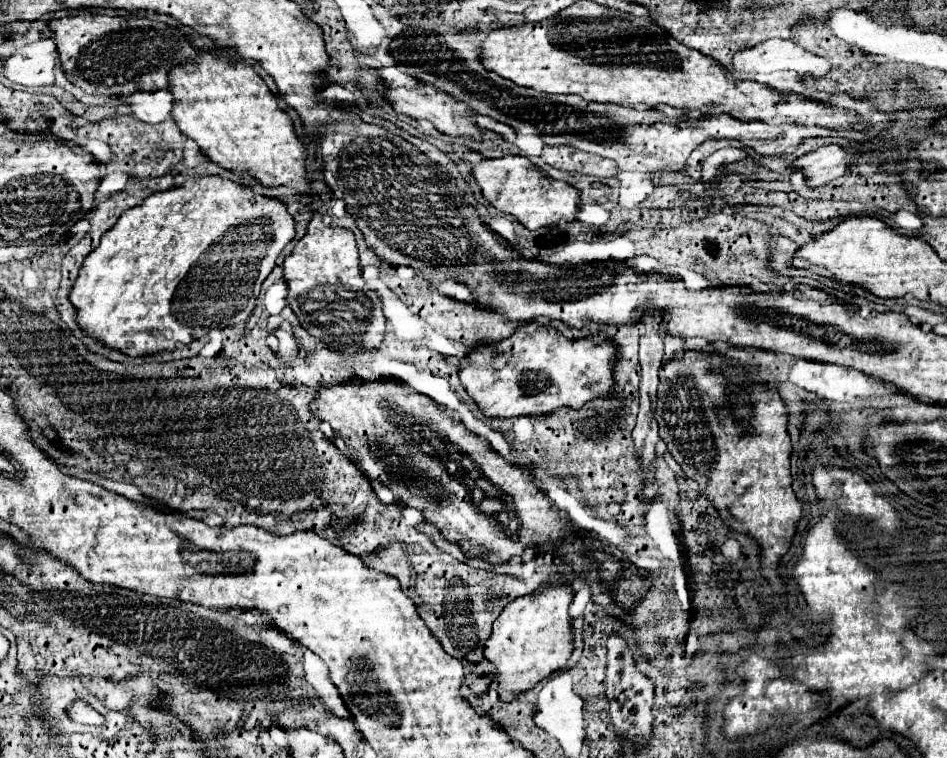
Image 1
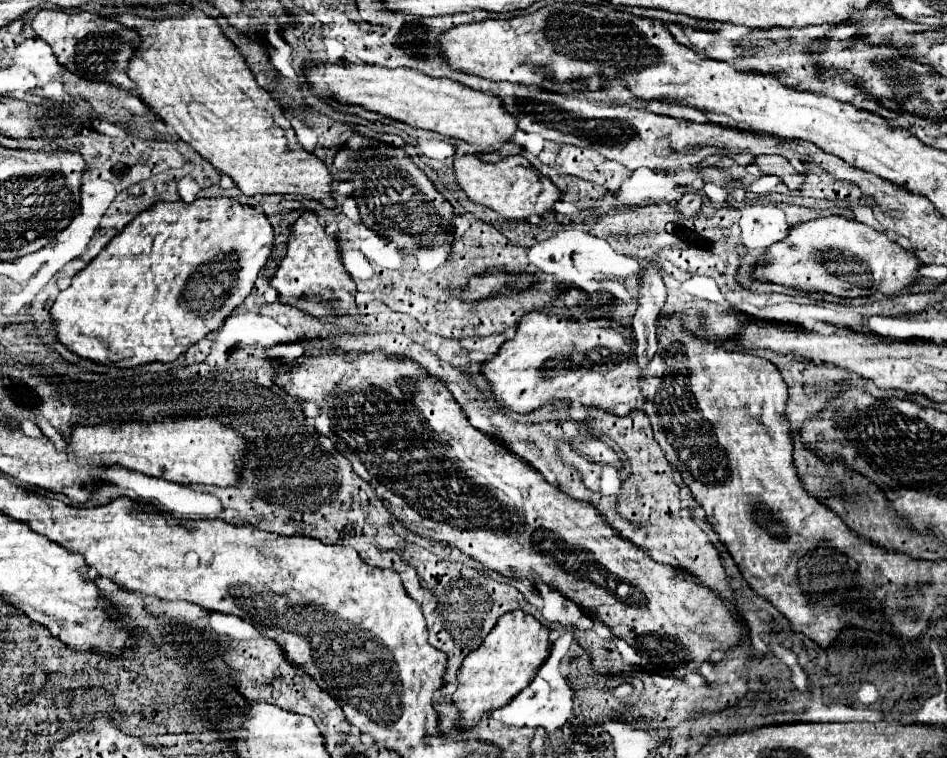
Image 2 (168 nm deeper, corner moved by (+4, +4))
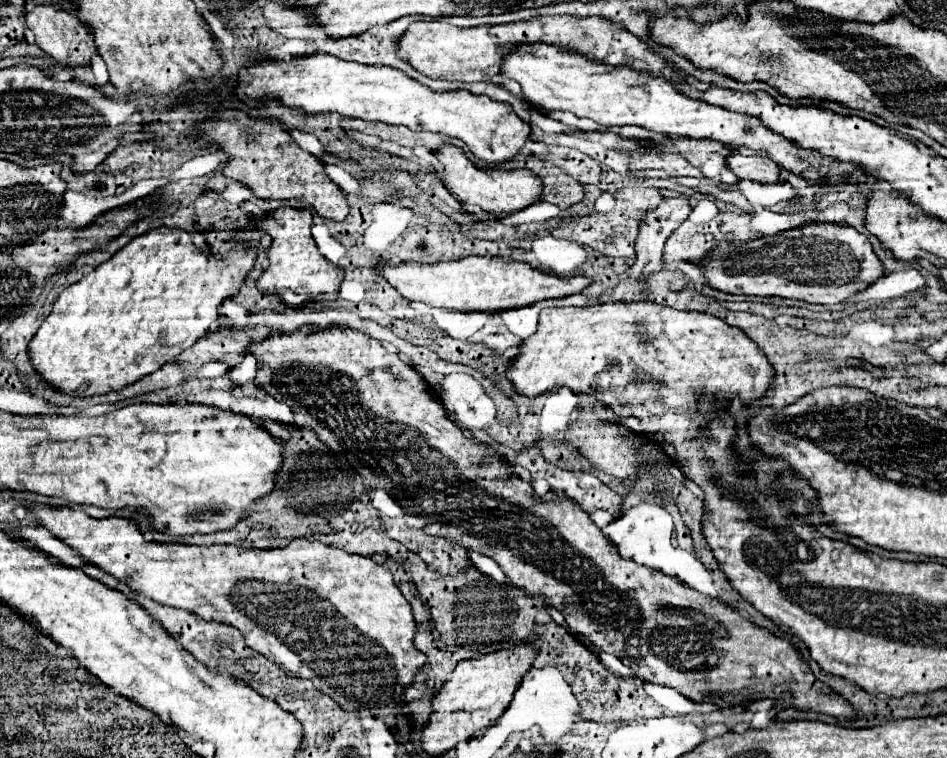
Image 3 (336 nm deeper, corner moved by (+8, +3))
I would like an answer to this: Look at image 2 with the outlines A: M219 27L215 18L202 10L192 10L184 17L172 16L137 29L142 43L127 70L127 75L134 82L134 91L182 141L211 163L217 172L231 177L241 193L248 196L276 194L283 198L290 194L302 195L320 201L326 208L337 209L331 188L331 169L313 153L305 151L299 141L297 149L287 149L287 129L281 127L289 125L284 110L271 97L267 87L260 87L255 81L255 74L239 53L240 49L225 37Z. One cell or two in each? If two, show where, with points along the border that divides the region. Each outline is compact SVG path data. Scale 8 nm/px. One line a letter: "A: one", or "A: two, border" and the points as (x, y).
A: one

